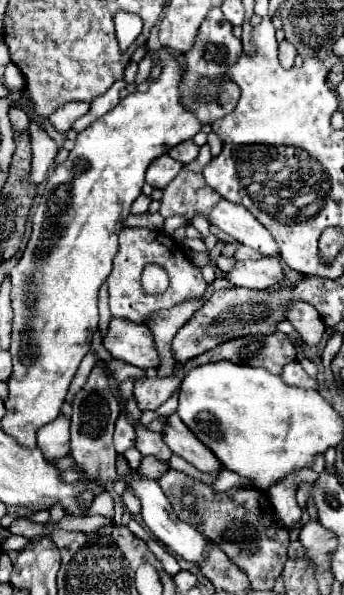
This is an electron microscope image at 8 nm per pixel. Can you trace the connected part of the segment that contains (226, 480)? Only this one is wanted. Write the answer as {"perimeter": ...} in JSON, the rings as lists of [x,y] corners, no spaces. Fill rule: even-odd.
{"perimeter":[[[223,469],[221,475],[219,475],[219,479],[213,483],[213,489],[217,489],[217,491],[227,491],[229,487],[253,487],[253,483],[251,483],[249,479],[239,477],[239,475],[233,473],[233,471]]]}

